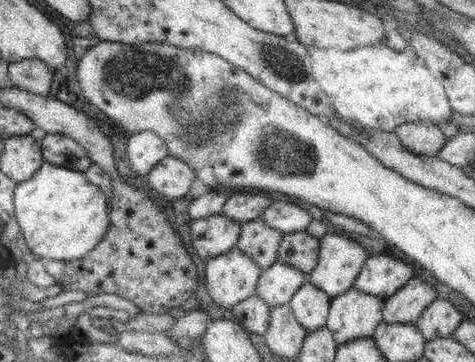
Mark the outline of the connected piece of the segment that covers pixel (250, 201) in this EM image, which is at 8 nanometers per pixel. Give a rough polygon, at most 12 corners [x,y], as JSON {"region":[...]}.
{"region":[[235,191],[222,214],[246,223],[272,202],[265,192]]}

